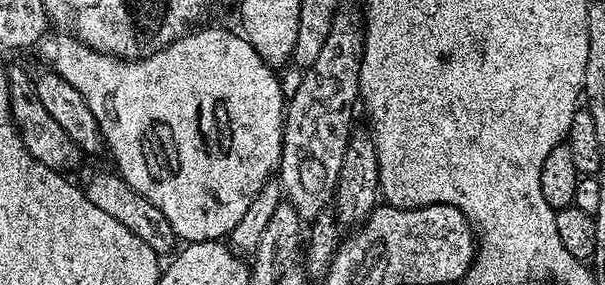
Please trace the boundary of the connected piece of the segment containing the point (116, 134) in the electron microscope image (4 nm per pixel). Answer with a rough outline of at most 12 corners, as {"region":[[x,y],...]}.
{"region":[[61,34],[112,167],[181,242],[281,162],[286,93],[244,35],[140,60]]}

